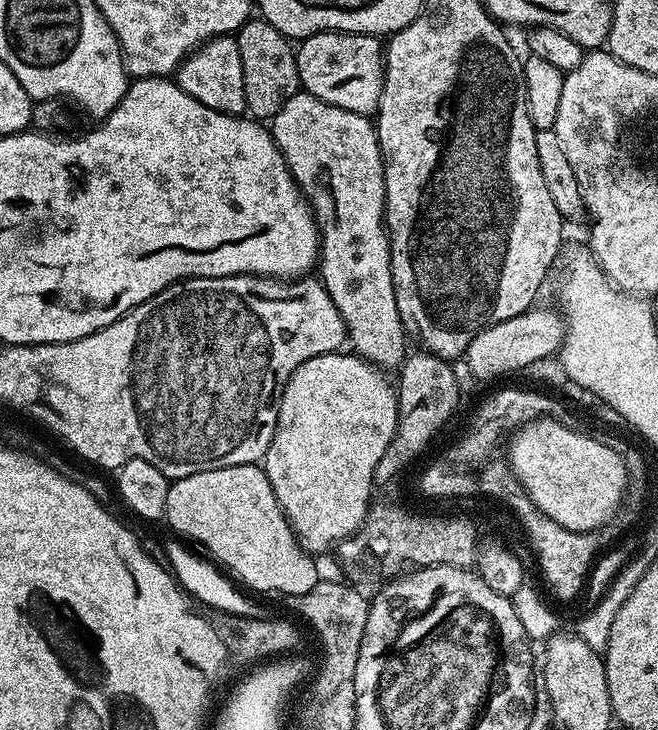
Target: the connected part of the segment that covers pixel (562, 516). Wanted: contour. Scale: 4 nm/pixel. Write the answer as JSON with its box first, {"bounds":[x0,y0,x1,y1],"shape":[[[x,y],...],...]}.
{"bounds":[506,418,626,532],"shape":[[[551,418],[521,424],[512,438],[506,460],[542,514],[571,532],[595,532],[619,513],[626,486],[626,460],[603,439],[576,432]]]}

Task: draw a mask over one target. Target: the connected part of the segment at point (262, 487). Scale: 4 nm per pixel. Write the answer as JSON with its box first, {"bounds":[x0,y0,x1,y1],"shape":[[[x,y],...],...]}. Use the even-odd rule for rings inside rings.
{"bounds":[164,464,322,598],"shape":[[[260,464],[226,466],[218,470],[195,472],[181,480],[171,481],[166,494],[164,516],[174,531],[181,532],[181,537],[189,536],[197,540],[213,561],[223,565],[233,577],[240,576],[241,585],[249,584],[260,592],[285,592],[284,596],[289,598],[306,594],[321,579],[322,573],[312,561],[315,559],[296,541],[296,534],[288,525],[288,519],[284,517],[278,498]]]}

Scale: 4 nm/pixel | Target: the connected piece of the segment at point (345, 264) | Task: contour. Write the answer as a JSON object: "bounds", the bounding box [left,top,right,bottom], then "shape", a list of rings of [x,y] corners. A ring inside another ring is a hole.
{"bounds":[270,90,406,370],"shape":[[[301,90],[294,94],[294,98],[290,98],[290,102],[286,102],[286,106],[282,106],[282,110],[278,110],[276,116],[272,117],[270,131],[278,150],[282,154],[282,158],[286,162],[286,166],[290,170],[290,174],[296,180],[300,195],[308,201],[308,207],[312,209],[312,216],[316,219],[316,229],[320,231],[320,255],[318,257],[318,272],[320,268],[320,273],[318,273],[318,276],[324,288],[330,294],[338,314],[344,320],[347,339],[350,344],[356,347],[353,348],[355,355],[363,356],[365,360],[369,360],[370,363],[381,370],[399,369],[406,359],[406,351],[404,352],[406,333],[398,310],[398,302],[394,298],[394,282],[390,270],[390,246],[388,245],[388,233],[384,222],[384,159],[380,153],[380,143],[376,137],[375,123],[367,116],[354,114],[350,110],[342,110],[338,106],[330,106],[316,96],[311,96],[308,92]]]}

